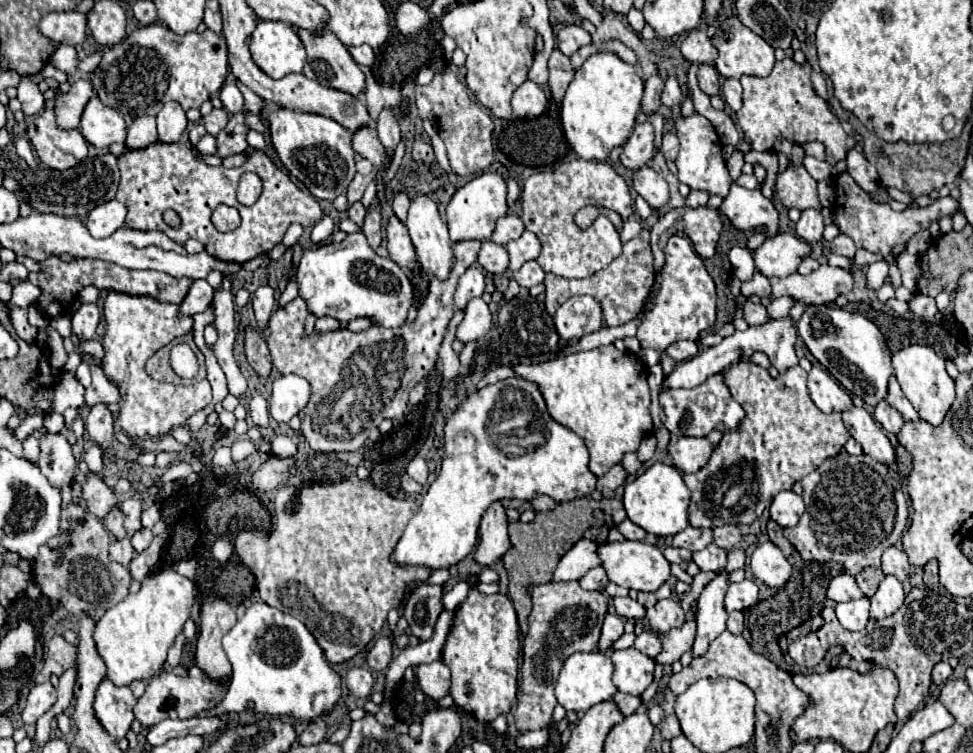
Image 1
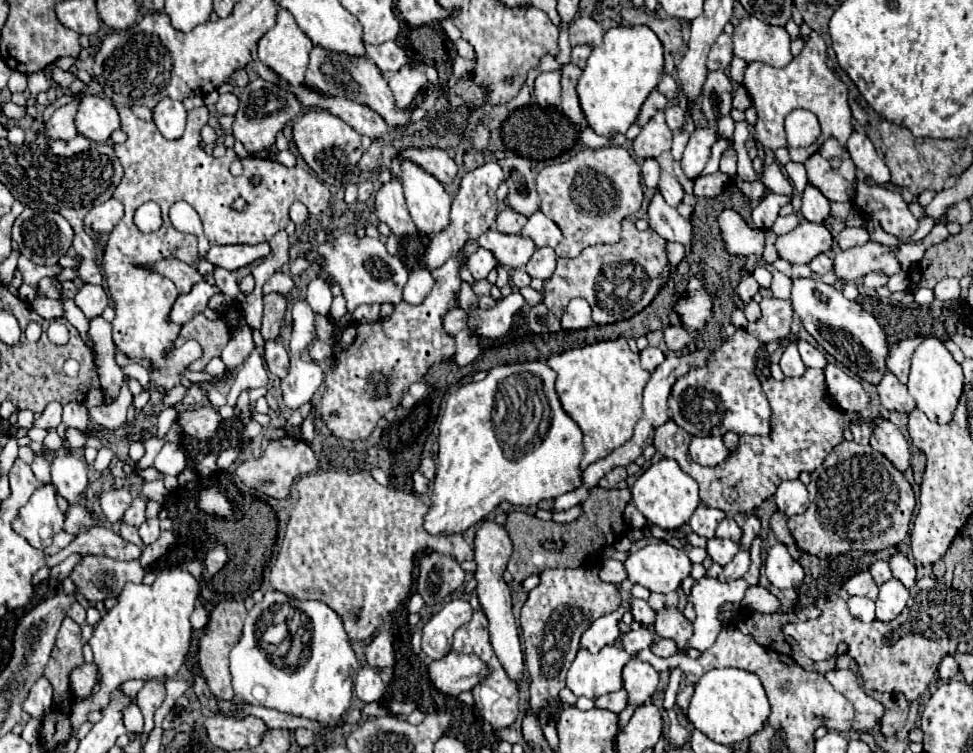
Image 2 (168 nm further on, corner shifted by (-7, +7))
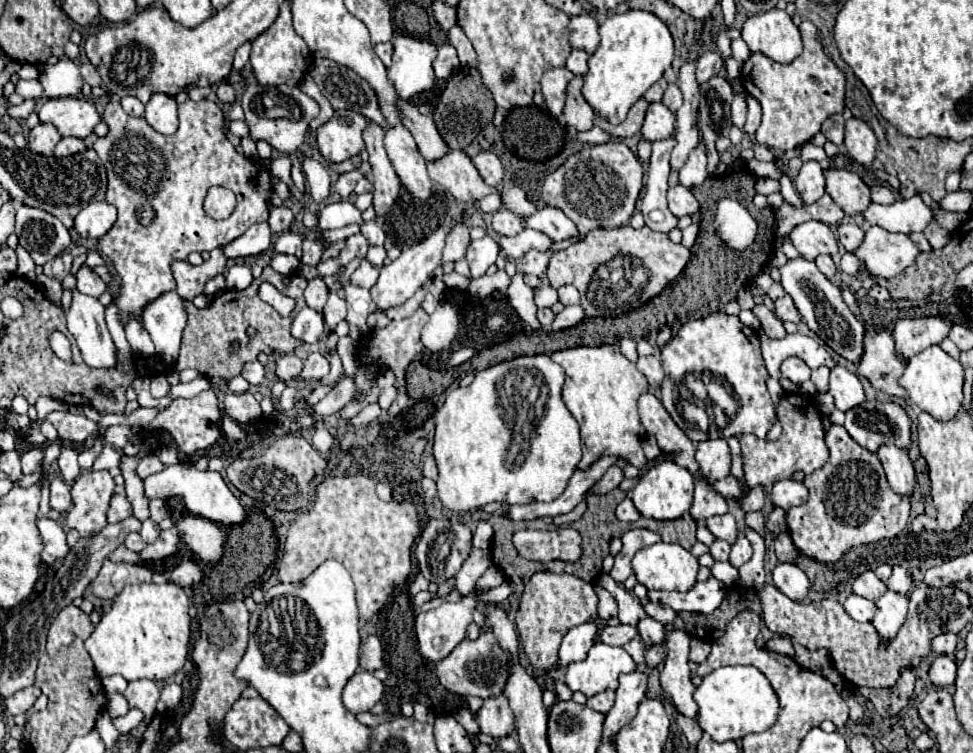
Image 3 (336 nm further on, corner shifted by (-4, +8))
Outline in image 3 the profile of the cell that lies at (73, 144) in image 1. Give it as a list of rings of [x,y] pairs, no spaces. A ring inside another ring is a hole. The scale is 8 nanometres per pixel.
[[[64,137],[64,139],[56,145],[54,155],[56,155],[56,157],[66,157],[66,155],[80,153],[80,151],[84,151],[84,149],[86,149],[86,145],[84,145],[82,139],[78,139],[78,137]]]

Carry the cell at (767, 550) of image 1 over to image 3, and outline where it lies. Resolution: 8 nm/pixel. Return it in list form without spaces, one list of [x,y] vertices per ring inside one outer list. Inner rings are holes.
[[[778,563],[772,571],[772,581],[792,601],[804,601],[808,595],[810,581],[806,573],[794,563]]]

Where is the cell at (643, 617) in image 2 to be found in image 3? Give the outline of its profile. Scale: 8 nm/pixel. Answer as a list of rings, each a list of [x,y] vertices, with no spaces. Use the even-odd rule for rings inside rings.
[[[646,615],[644,619],[638,621],[636,627],[638,627],[638,633],[640,633],[642,641],[648,643],[648,645],[656,645],[656,643],[664,641],[664,625],[658,623],[658,621],[654,621],[652,617]]]

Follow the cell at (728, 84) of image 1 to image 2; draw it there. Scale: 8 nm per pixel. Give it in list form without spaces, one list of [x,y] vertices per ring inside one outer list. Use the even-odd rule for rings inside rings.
[[[733,56],[731,66],[729,66],[729,72],[731,72],[731,78],[733,78],[737,84],[741,84],[741,82],[743,82],[743,72],[745,72],[745,66],[747,66],[747,64],[745,64],[741,58]]]

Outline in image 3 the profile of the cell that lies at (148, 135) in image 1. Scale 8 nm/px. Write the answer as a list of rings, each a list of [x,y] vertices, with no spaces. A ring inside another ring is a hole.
[[[124,97],[120,103],[122,103],[122,109],[128,115],[132,115],[132,117],[142,117],[144,115],[144,105],[136,97]]]

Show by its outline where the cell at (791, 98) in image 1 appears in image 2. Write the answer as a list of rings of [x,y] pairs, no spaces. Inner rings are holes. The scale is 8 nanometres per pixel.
[[[813,30],[801,50],[799,56],[795,56],[791,60],[789,66],[785,68],[773,68],[769,64],[763,62],[751,62],[745,70],[745,82],[743,86],[747,88],[751,102],[757,108],[757,124],[755,124],[755,138],[761,146],[777,150],[781,146],[787,146],[785,140],[785,130],[783,130],[783,120],[785,116],[795,110],[795,108],[807,108],[811,110],[819,124],[821,124],[821,136],[817,138],[817,142],[813,142],[809,148],[791,148],[791,160],[793,162],[805,162],[811,154],[815,154],[821,144],[829,138],[835,136],[843,146],[847,142],[847,138],[853,132],[853,116],[847,104],[847,84],[841,82],[825,64],[827,60],[827,50],[825,50],[825,42],[823,38]]]

